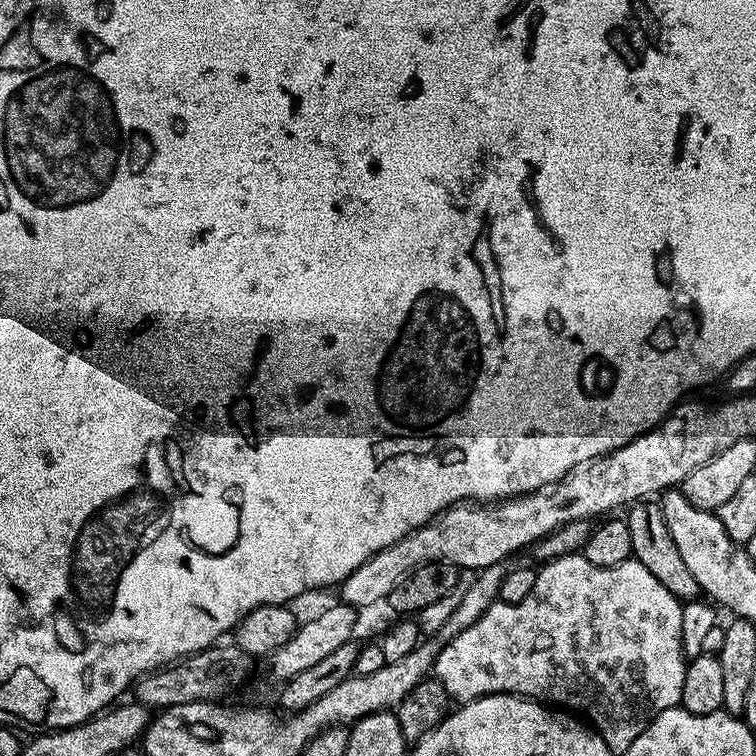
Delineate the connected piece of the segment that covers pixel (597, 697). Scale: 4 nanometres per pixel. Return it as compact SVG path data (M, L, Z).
M583 554L560 556L556 560L547 561L537 571L534 590L530 590L530 594L526 594L526 598L522 598L522 602L492 604L472 626L462 630L453 640L447 641L436 656L434 676L435 679L442 682L448 697L456 702L476 700L479 696L511 694L526 696L529 700L539 700L549 706L559 706L561 709L571 710L586 718L587 723L600 733L600 737L613 754L623 754L626 750L630 750L630 742L634 742L634 738L638 738L638 734L642 734L642 730L646 730L646 726L658 713L667 708L677 707L682 698L682 678L686 663L682 646L683 609L682 601L674 594L670 594L670 590L666 590L666 586L662 586L662 582L658 582L658 578L654 578L654 574L650 574L650 570L646 570L646 566L642 566L642 562L638 562L635 558L622 562L618 566L603 568L594 566L594 562L586 562Z

